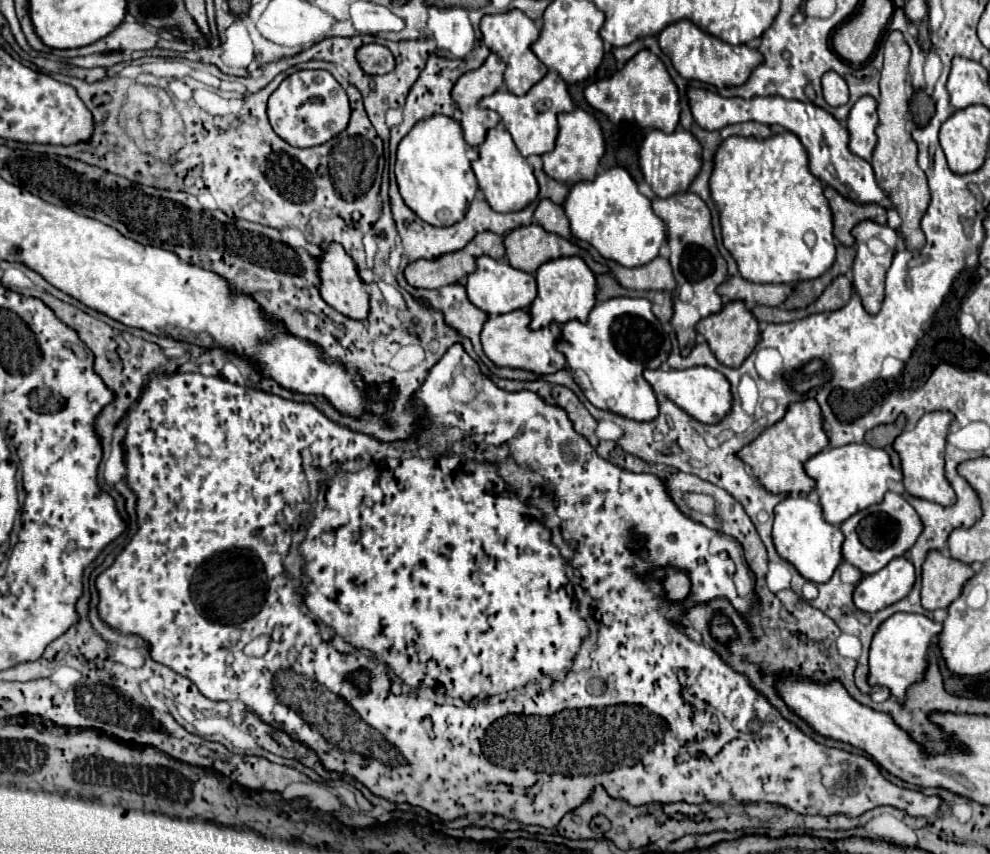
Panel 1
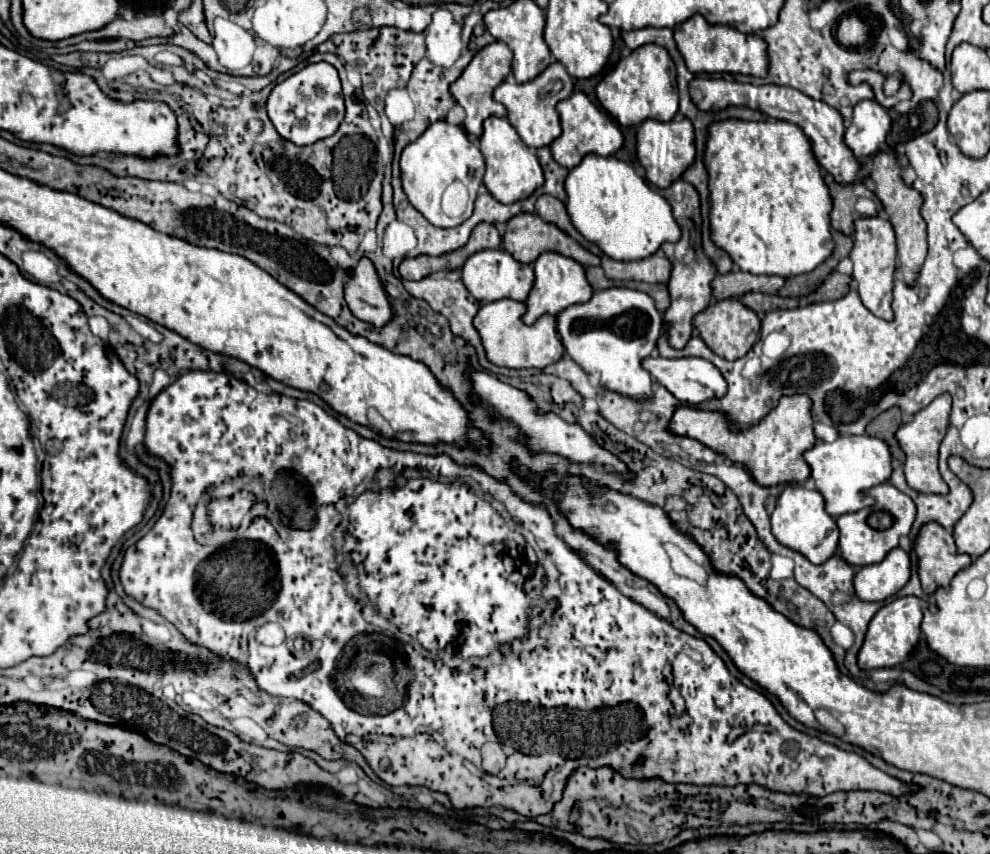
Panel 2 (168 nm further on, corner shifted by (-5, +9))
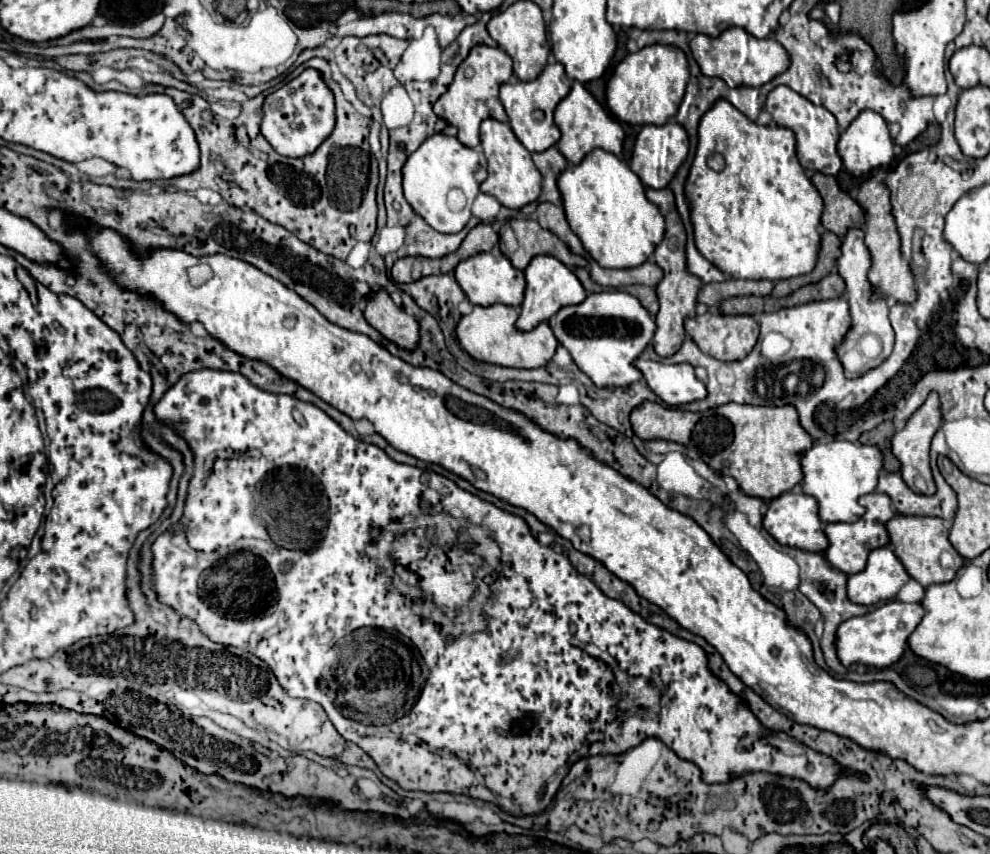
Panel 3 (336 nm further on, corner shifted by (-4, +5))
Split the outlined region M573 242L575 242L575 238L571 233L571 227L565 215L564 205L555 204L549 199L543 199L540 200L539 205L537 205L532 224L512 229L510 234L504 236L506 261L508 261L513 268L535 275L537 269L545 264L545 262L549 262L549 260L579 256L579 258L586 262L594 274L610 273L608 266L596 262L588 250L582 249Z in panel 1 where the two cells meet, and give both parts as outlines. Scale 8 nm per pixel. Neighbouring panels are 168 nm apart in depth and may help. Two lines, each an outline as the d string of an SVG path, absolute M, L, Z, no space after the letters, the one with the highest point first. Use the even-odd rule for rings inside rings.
M549 199L540 200L534 213L533 222L542 226L547 232L563 236L571 243L575 242L569 220L565 215L564 205L555 204Z
M534 222L520 226L517 229L512 229L510 234L504 236L504 244L506 248L506 261L508 261L513 268L523 270L523 272L529 272L533 275L537 273L537 269L545 264L545 262L571 256L579 256L596 275L610 273L608 266L596 262L588 250L584 250L578 245L575 245L575 243L571 243L569 240L563 238L563 236L547 232L542 226Z

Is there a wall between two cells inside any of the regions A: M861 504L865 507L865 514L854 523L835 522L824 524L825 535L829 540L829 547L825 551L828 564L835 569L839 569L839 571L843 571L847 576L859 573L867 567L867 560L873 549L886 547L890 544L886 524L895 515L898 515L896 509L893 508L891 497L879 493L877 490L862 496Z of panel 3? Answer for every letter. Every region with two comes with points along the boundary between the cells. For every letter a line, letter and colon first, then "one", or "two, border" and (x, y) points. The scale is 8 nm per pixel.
A: one

